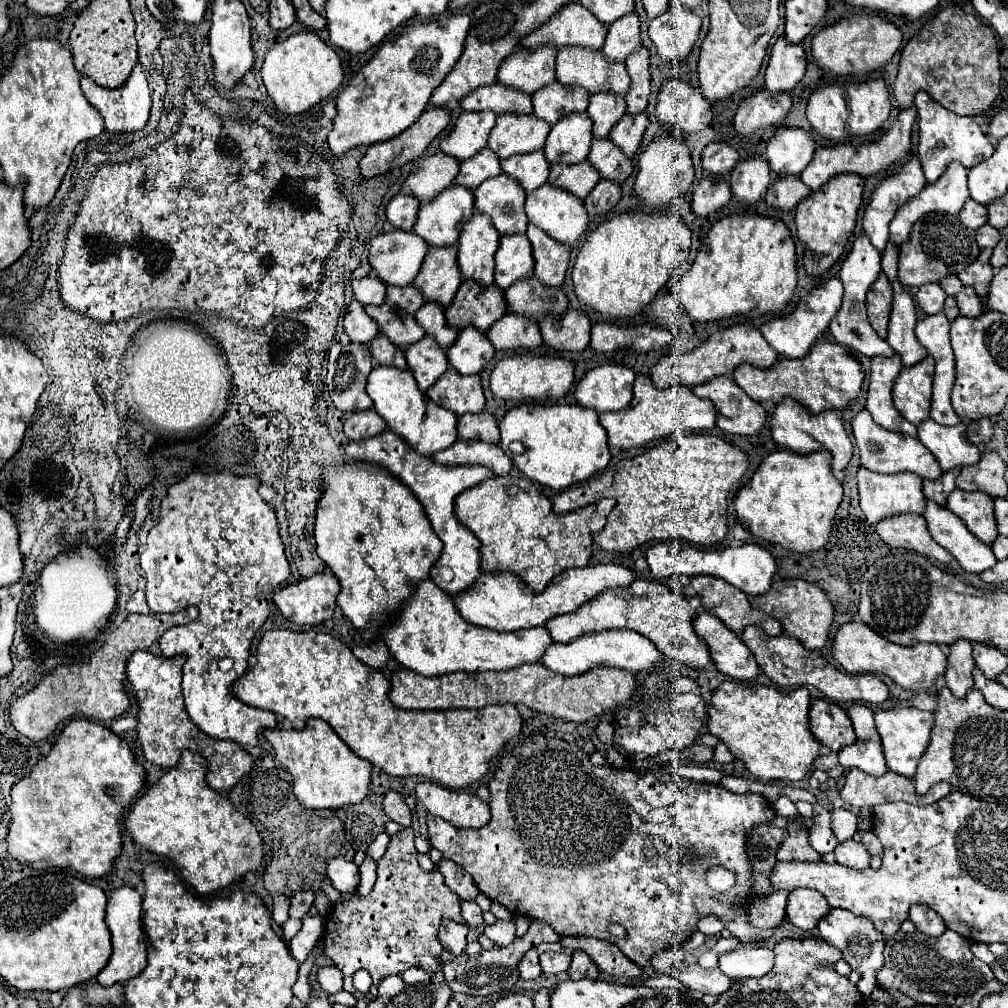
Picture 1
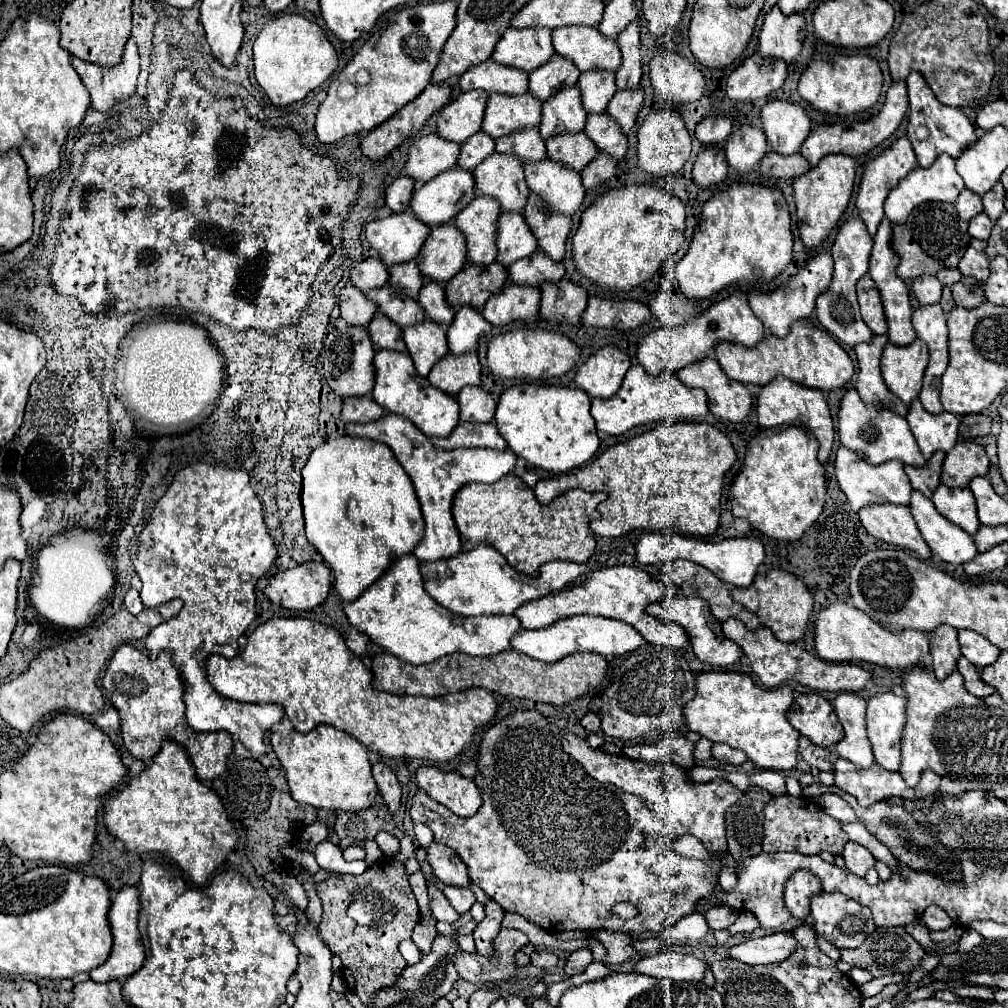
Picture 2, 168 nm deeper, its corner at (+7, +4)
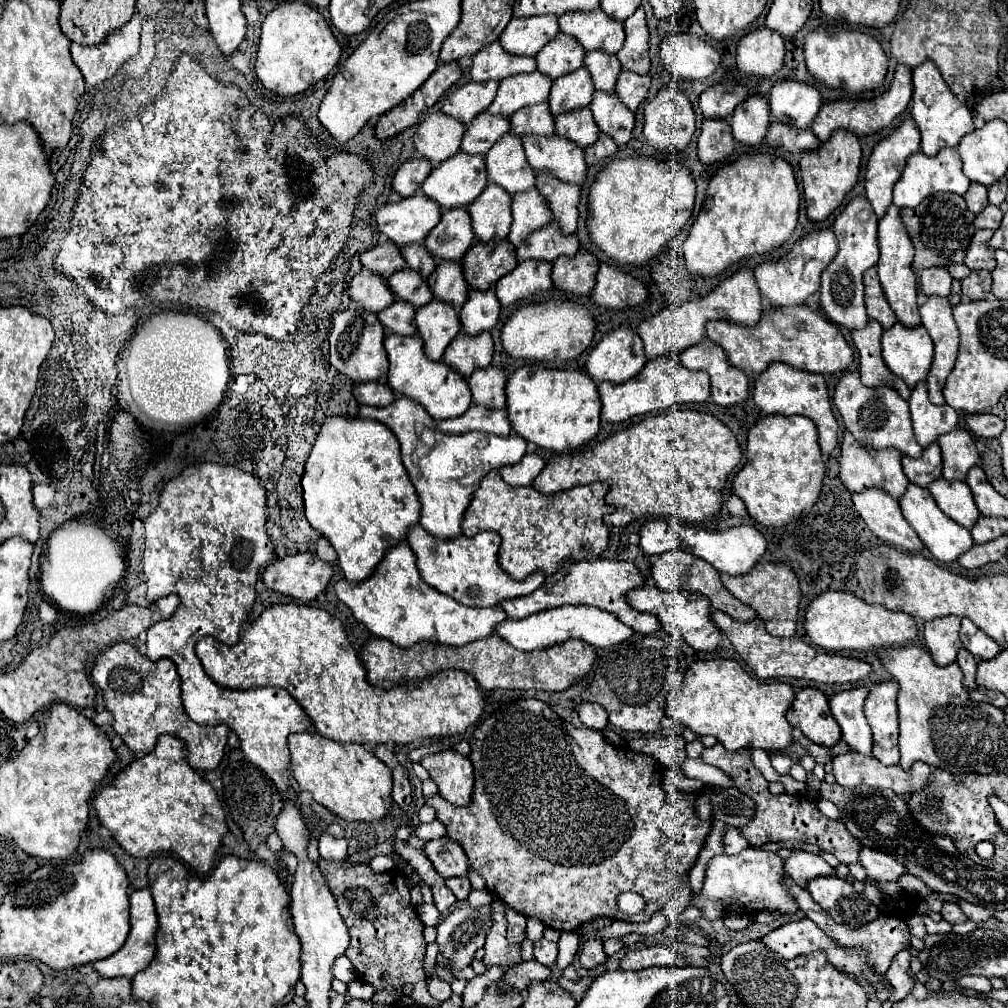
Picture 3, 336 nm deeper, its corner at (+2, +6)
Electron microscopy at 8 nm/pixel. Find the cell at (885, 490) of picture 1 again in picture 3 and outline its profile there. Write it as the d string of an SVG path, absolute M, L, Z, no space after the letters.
M845 430L843 442L841 442L841 458L839 458L839 476L843 480L843 484L849 488L849 492L861 492L865 488L877 486L883 488L885 492L889 492L895 500L901 498L901 494L905 492L909 480L901 468L901 452L893 450L893 448L885 448L885 450L875 450L869 446L859 444L853 434L849 430Z

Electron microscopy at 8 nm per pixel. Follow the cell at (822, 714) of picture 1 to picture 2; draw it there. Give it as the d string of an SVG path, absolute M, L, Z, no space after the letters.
M816 692L800 694L794 700L788 722L816 746L832 746L844 736L832 704Z

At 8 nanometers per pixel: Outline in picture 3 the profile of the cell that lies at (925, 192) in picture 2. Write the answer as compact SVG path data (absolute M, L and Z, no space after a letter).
M943 148L937 156L925 156L923 152L917 152L909 156L903 174L899 182L893 188L893 204L899 208L917 208L921 200L933 192L955 192L955 194L965 194L971 180L963 174L961 170L961 156L957 148Z

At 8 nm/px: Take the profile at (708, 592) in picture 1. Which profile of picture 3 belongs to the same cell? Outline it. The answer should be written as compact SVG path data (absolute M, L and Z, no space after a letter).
M669 550L661 556L657 556L657 560L653 560L653 566L651 566L651 578L655 582L657 588L663 588L663 590L687 590L687 592L699 592L703 596L707 596L711 600L711 606L715 610L721 610L721 612L727 612L731 618L739 620L739 622L749 622L755 618L755 612L753 608L741 604L735 596L729 594L729 590L721 584L721 578L719 578L719 572L705 560L689 554L689 552L681 552L681 550Z

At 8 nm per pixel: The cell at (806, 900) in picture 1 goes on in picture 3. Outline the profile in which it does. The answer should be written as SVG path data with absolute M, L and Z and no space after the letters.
M803 850L793 852L787 860L785 860L785 872L799 884L799 886L807 886L809 880L819 878L819 876L833 876L833 868L817 854L809 854Z

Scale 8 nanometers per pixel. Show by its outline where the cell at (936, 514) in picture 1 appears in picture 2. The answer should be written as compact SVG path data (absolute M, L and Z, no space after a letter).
M918 490L912 492L910 510L926 544L944 562L966 564L976 558L978 550L974 546L974 538L968 536L960 526L946 520L942 514L938 514L934 504Z

